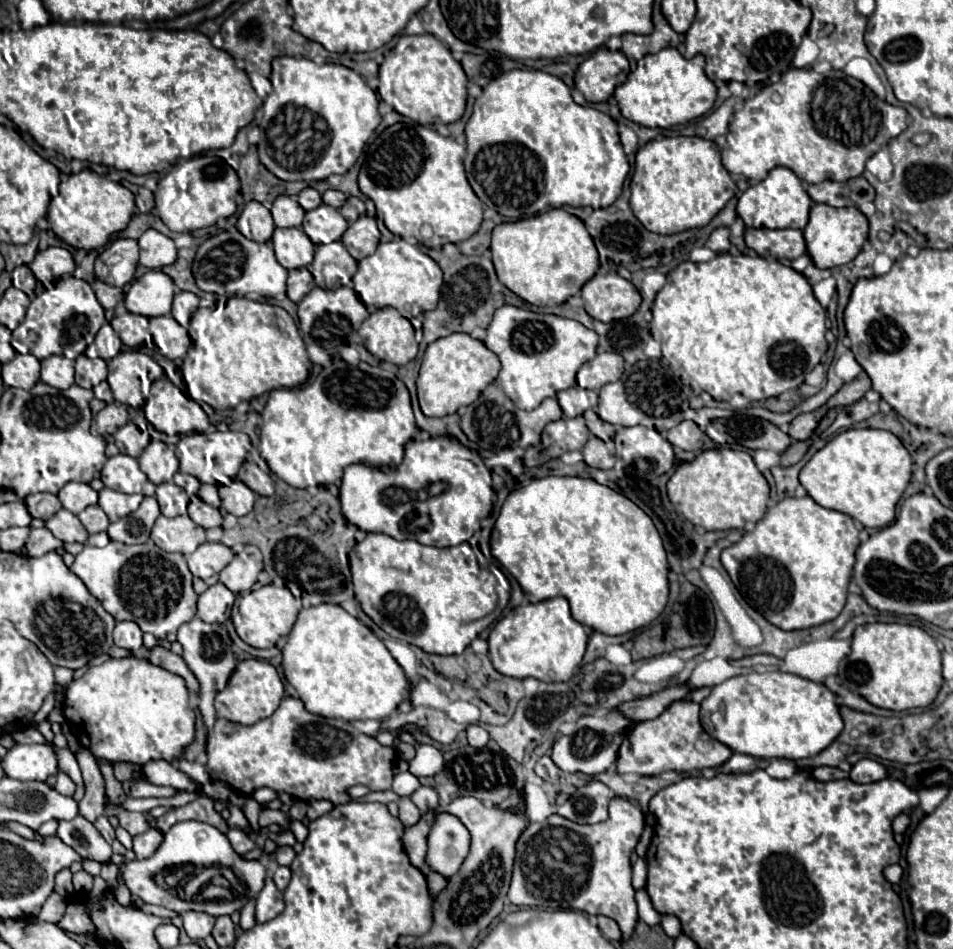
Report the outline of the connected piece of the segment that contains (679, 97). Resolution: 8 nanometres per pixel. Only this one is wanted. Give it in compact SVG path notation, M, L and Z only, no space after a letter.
M663 48L657 54L645 56L637 62L637 68L629 74L627 82L615 90L615 100L621 114L631 122L649 128L671 128L703 116L713 108L717 96L717 88L705 76L703 66L703 56L685 60L677 48Z

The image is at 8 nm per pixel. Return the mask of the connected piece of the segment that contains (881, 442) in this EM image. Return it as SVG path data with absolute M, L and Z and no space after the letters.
M845 430L827 442L799 474L801 486L823 508L839 510L865 528L883 528L893 522L895 506L911 478L911 456L901 440L887 430Z

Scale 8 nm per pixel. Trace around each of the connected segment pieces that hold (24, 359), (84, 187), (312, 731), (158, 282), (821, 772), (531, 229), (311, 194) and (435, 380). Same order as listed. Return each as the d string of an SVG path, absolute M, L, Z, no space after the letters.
M17 354L11 362L3 364L3 384L13 388L33 388L39 380L39 360L33 354Z
M83 168L77 174L69 174L67 182L63 180L59 184L59 194L49 204L47 222L65 244L83 250L95 250L103 248L109 242L111 234L127 228L133 212L135 198L125 186L105 176L99 176L91 168Z
M285 696L281 700L279 708L273 712L271 718L263 718L251 726L217 718L207 740L207 768L213 780L227 782L243 796L251 796L255 788L267 786L277 792L287 792L289 796L299 798L303 802L329 800L333 804L347 804L351 802L349 788L357 784L365 784L371 790L389 790L393 780L395 758L397 752L393 746L381 746L375 738L365 736L345 720L331 720L311 714L305 710L299 698L291 696Z
M149 270L141 278L133 280L127 296L125 308L141 316L165 316L171 312L171 302L175 296L173 280L161 270Z
M833 766L813 768L811 772L813 772L813 776L815 776L817 780L823 780L823 782L827 782L827 780L843 780L843 778L847 778L847 776L849 776L849 772L843 772L843 770L833 768Z
M561 208L495 226L491 254L499 282L533 306L563 304L577 294L599 268L599 256L585 224Z
M305 188L299 192L297 196L297 202L305 208L305 210L311 210L311 208L317 208L321 204L321 194L313 188Z
M451 334L427 346L417 376L417 398L425 416L455 414L459 406L473 404L479 394L495 380L501 364L499 358L469 334Z

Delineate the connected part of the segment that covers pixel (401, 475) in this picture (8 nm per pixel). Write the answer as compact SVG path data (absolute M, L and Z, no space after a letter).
M451 436L409 440L405 458L393 470L365 464L345 468L339 486L343 516L363 532L381 532L395 540L415 540L429 546L467 542L493 508L491 472L482 457Z

